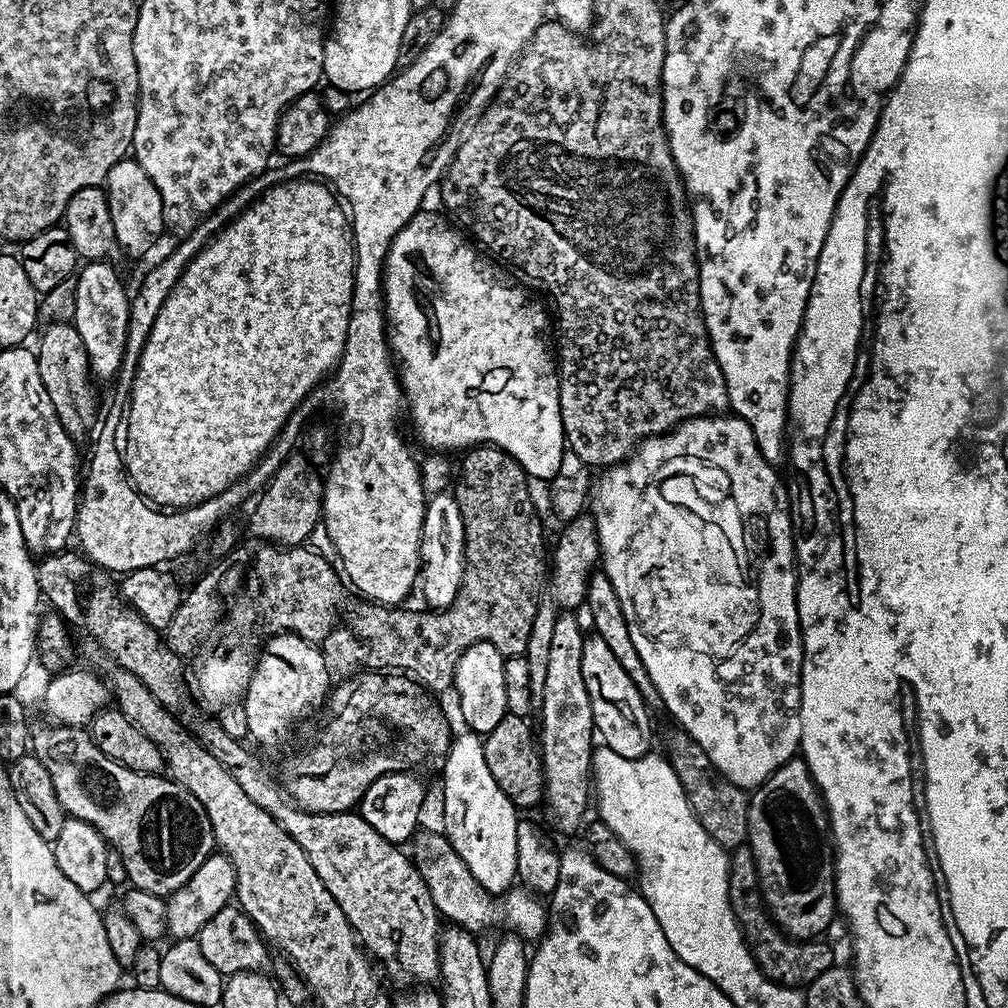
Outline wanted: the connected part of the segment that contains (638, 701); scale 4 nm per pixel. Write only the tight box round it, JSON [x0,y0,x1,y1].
[582,635,652,758]

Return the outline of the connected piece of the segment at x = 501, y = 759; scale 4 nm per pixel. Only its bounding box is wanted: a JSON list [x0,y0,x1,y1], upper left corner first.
[483,715,544,809]

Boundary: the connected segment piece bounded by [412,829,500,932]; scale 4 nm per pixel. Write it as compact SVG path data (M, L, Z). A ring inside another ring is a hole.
M421 829L412 838L414 858L420 867L420 876L430 890L431 900L437 912L457 927L471 932L479 932L485 925L490 925L500 916L500 912L492 899L491 893L485 891L472 874L465 868L460 856L453 850L447 836L441 831L430 832Z

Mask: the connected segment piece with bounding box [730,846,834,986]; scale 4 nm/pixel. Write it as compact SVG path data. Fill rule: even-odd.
M741 846L731 853L730 856L730 892L732 898L732 909L734 910L740 927L745 930L751 928L760 928L756 933L751 933L750 947L752 953L756 955L756 961L760 964L760 969L763 970L769 978L776 980L779 984L791 984L793 986L807 986L814 982L814 978L818 978L818 974L822 974L826 970L834 967L832 960L832 948L828 944L820 944L819 939L815 940L793 940L784 935L783 932L773 927L774 921L767 911L762 907L762 897L760 895L760 875L756 869L754 862L754 854L752 849L747 846Z

